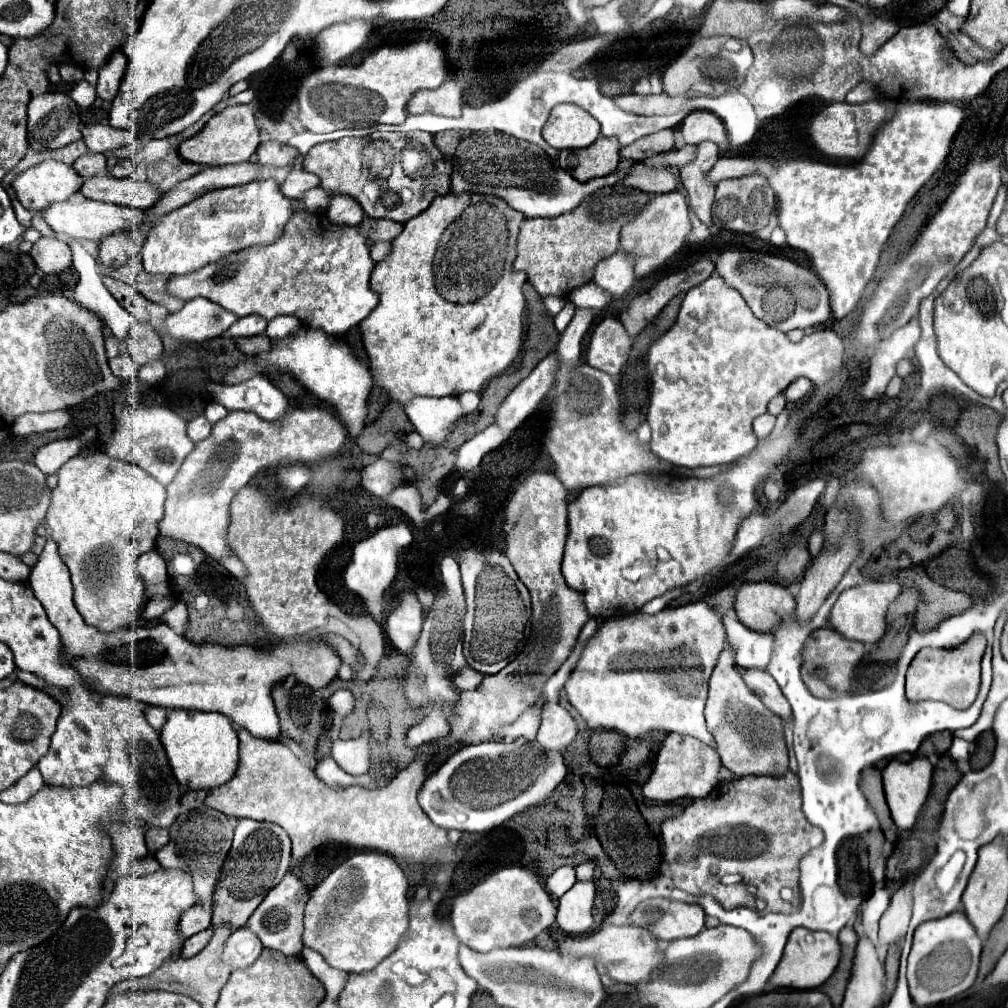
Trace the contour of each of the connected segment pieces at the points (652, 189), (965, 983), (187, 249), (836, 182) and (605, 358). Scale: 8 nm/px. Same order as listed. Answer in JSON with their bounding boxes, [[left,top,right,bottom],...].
[[620,162,678,194],[906,912,982,1006],[140,180,294,276],[710,100,964,320],[586,318,632,376]]

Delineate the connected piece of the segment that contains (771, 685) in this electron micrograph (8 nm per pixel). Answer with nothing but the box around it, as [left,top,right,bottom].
[740,668,790,718]

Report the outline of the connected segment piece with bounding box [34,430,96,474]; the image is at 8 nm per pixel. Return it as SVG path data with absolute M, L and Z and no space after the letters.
M86 430L80 438L50 442L50 444L42 446L40 450L36 450L34 462L44 474L54 474L66 460L70 460L78 454L82 444L90 442L94 436L96 436L96 430Z

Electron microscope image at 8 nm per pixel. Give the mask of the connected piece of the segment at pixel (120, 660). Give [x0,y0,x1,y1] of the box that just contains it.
[28,538,340,740]

